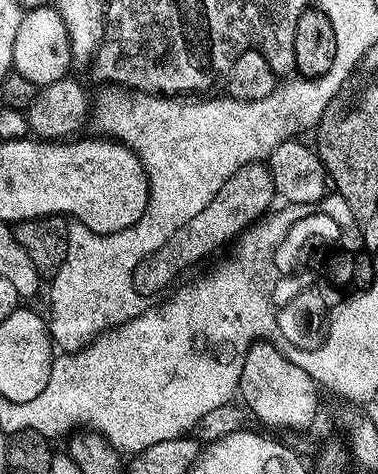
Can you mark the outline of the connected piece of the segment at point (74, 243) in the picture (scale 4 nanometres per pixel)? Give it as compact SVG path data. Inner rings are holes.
M333 62L331 68L327 68L327 72L322 78L315 78L304 83L305 90L292 90L285 84L278 84L271 92L271 96L263 96L263 100L255 100L254 102L244 102L238 98L230 98L222 96L222 98L209 98L206 102L177 102L181 100L170 100L165 96L155 94L144 94L142 90L131 90L116 84L106 85L91 102L91 120L93 116L93 126L98 130L98 135L104 136L106 139L120 143L127 149L133 151L133 155L141 162L141 167L145 170L145 176L149 180L149 199L147 200L147 208L143 212L143 216L139 216L139 220L131 228L123 228L114 234L96 234L86 228L82 222L70 221L68 223L69 231L67 232L67 252L63 264L52 275L49 286L49 314L47 313L47 325L49 327L49 336L53 340L54 347L60 348L65 352L81 350L88 342L92 342L99 334L119 326L123 322L129 322L135 315L140 314L143 309L143 298L135 292L133 287L133 273L135 268L142 262L148 254L153 254L159 248L163 248L163 244L167 244L167 240L171 240L171 236L175 236L175 232L179 232L179 228L183 228L183 224L187 224L191 220L195 220L195 216L199 216L199 212L203 212L203 208L207 208L207 204L219 192L219 188L223 188L223 184L236 172L239 168L243 168L252 162L261 162L268 159L270 154L275 152L275 148L279 148L279 144L296 139L304 132L305 126L309 128L316 127L320 122L323 112L327 108L327 104L338 92L342 86L349 80L351 70L348 65L337 64Z

